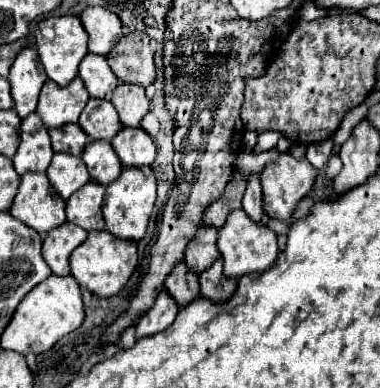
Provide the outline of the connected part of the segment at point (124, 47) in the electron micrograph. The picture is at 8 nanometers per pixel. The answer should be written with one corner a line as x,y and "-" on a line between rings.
126,33
118,45
106,55
112,71
124,83
134,83
148,87
156,73
154,73
154,51
150,47
150,39
146,33

